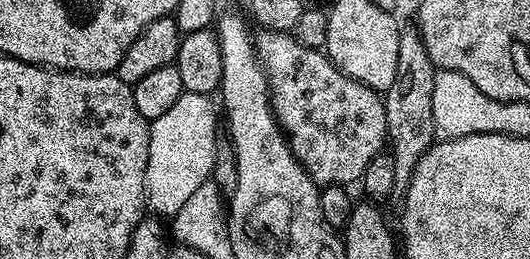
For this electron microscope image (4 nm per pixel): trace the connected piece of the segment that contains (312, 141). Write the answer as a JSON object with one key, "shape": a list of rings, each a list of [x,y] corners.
{"shape":[[[268,29],[262,33],[255,38],[255,49],[267,74],[271,109],[297,160],[320,188],[358,183],[369,160],[384,153],[387,142],[380,91],[341,72],[323,50],[301,44],[294,33]]]}

